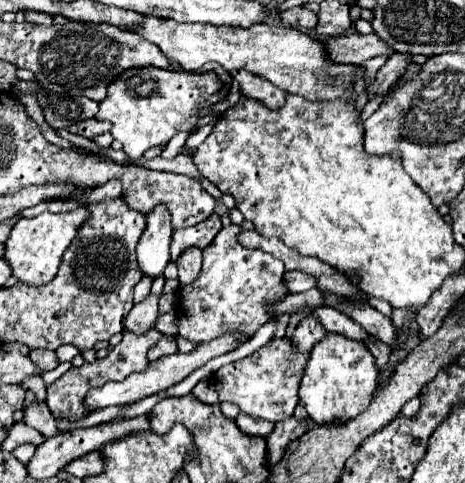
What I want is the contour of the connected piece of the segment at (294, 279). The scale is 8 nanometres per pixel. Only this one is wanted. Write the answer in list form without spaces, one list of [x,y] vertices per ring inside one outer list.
[[[285,272],[285,284],[289,288],[289,292],[305,292],[309,288],[317,286],[317,280],[313,280],[313,276],[305,274],[305,272]]]

